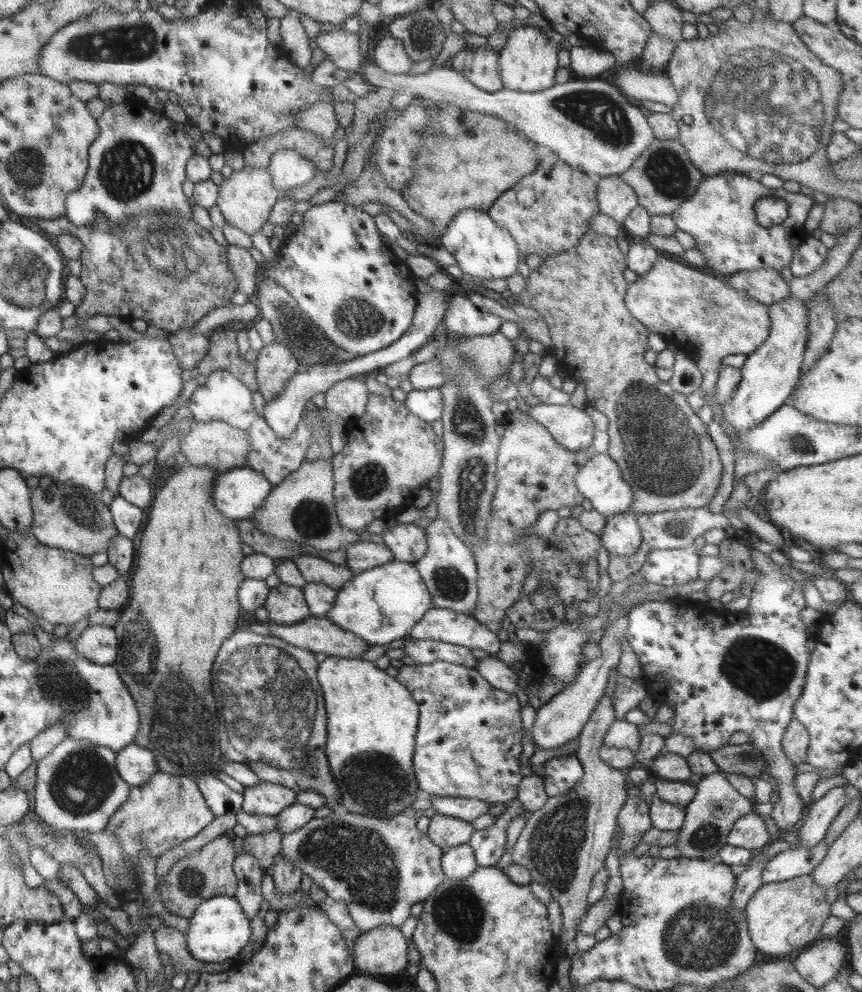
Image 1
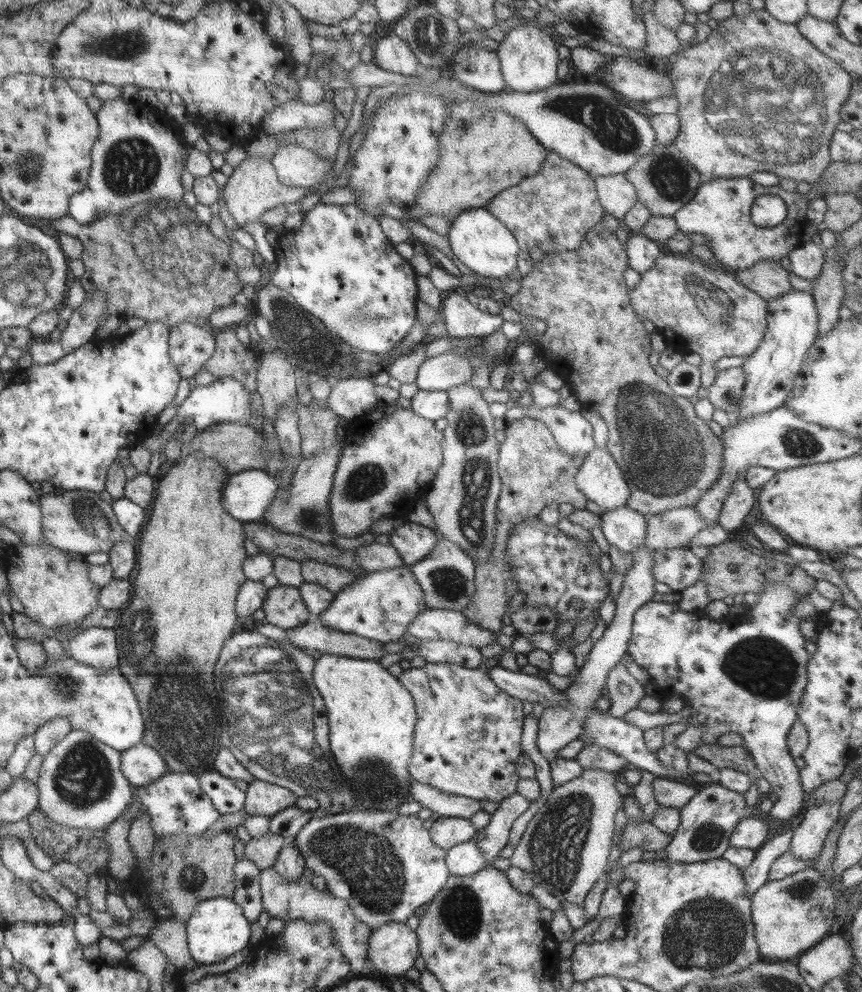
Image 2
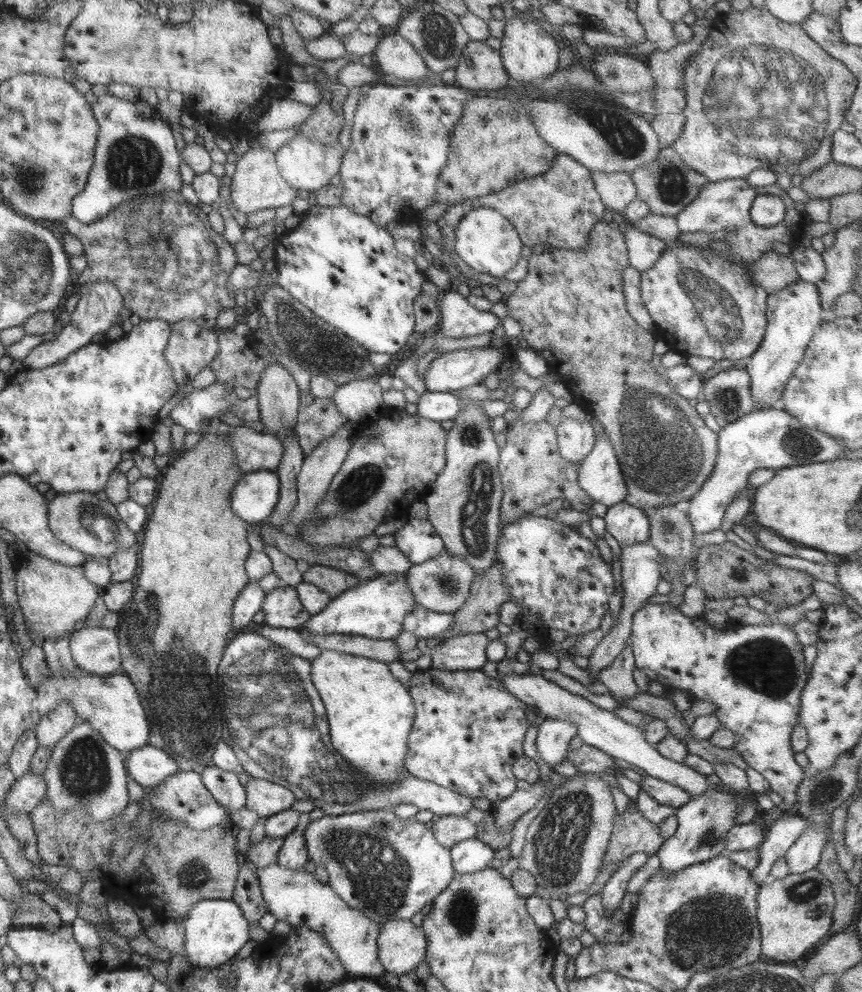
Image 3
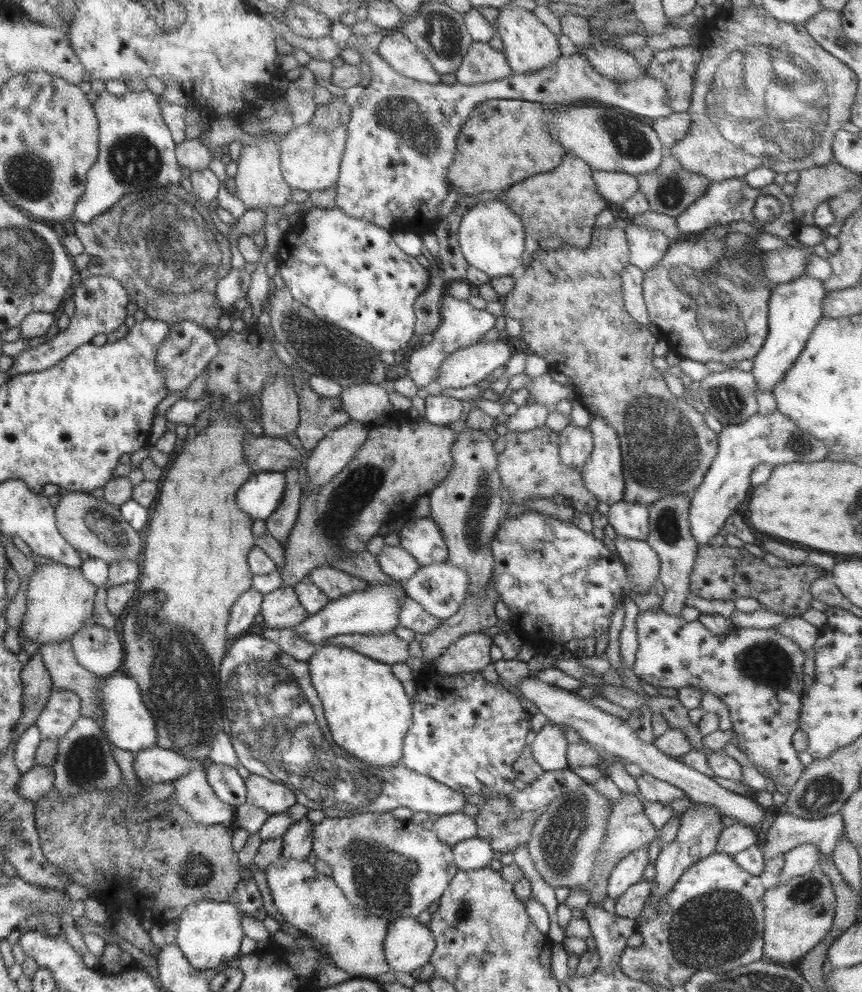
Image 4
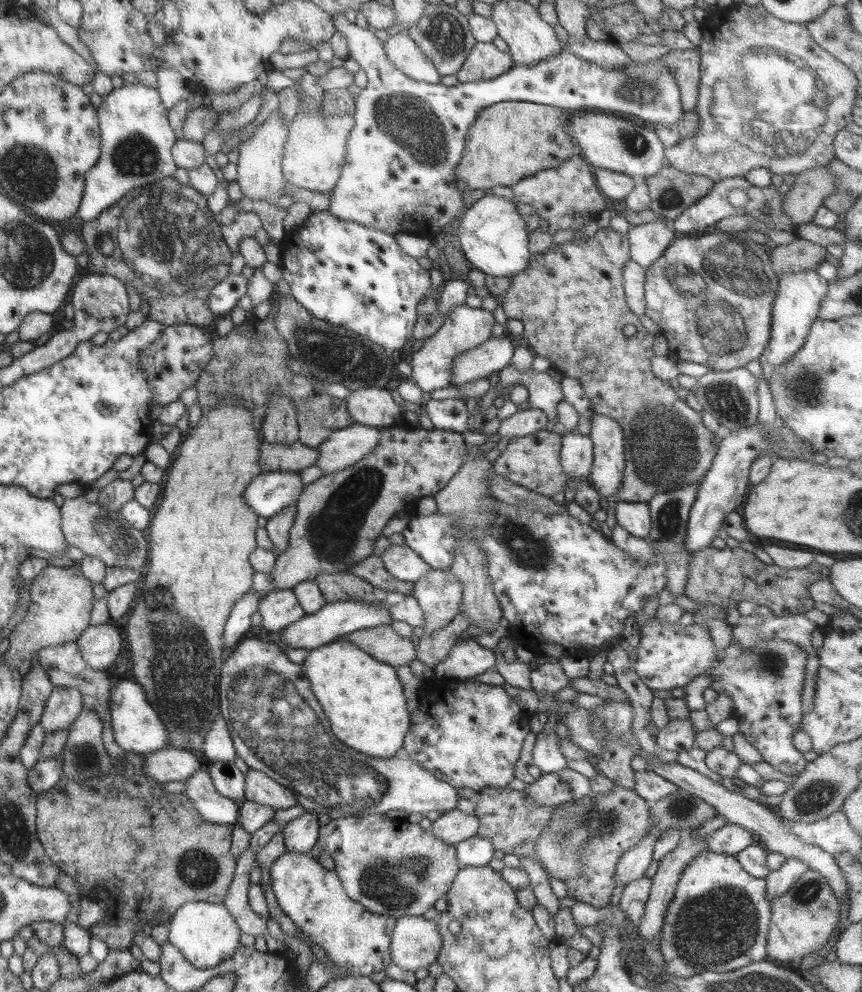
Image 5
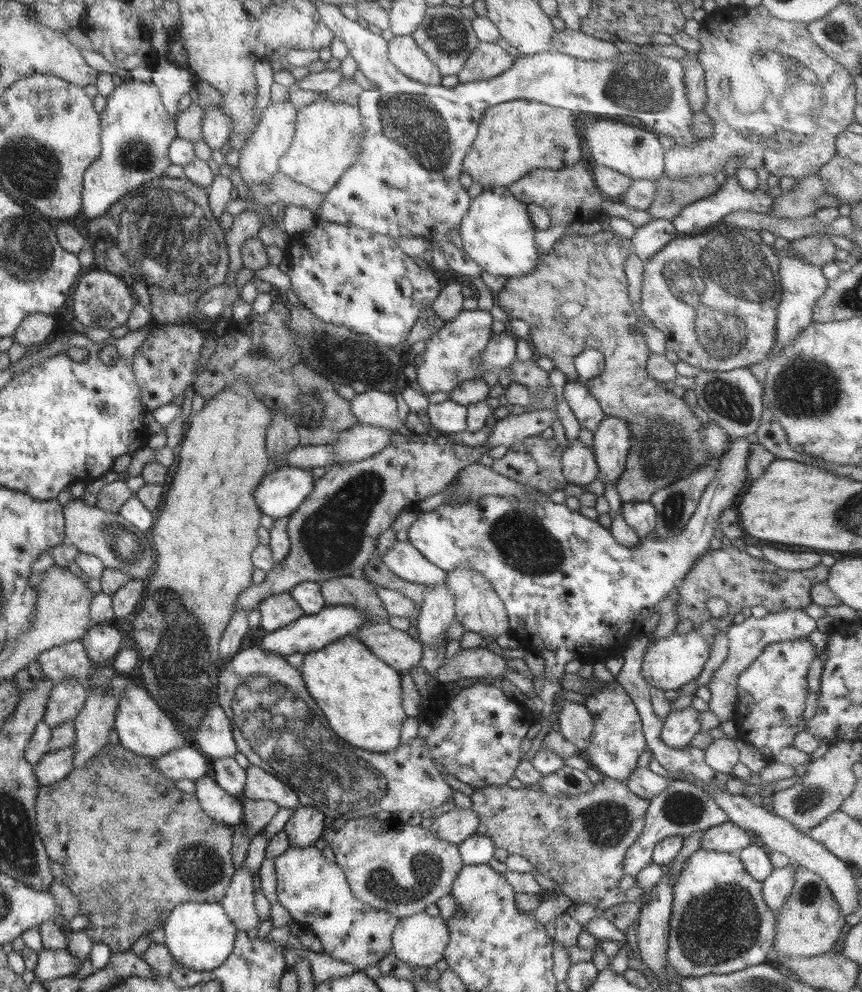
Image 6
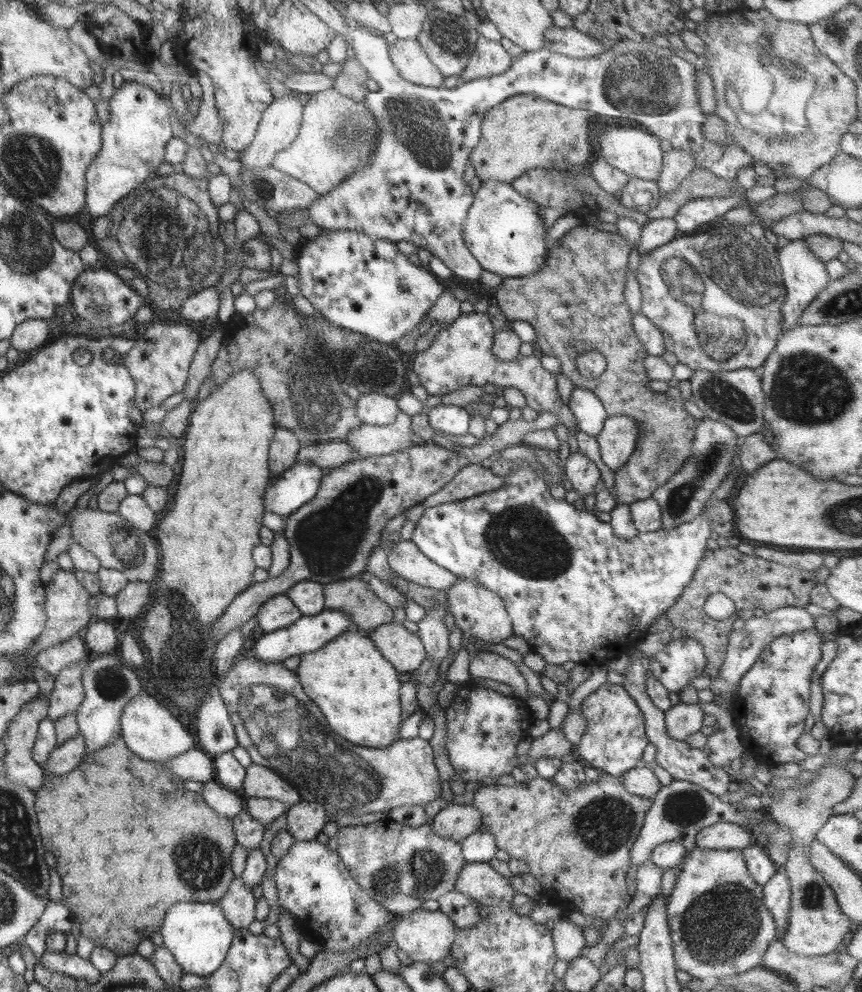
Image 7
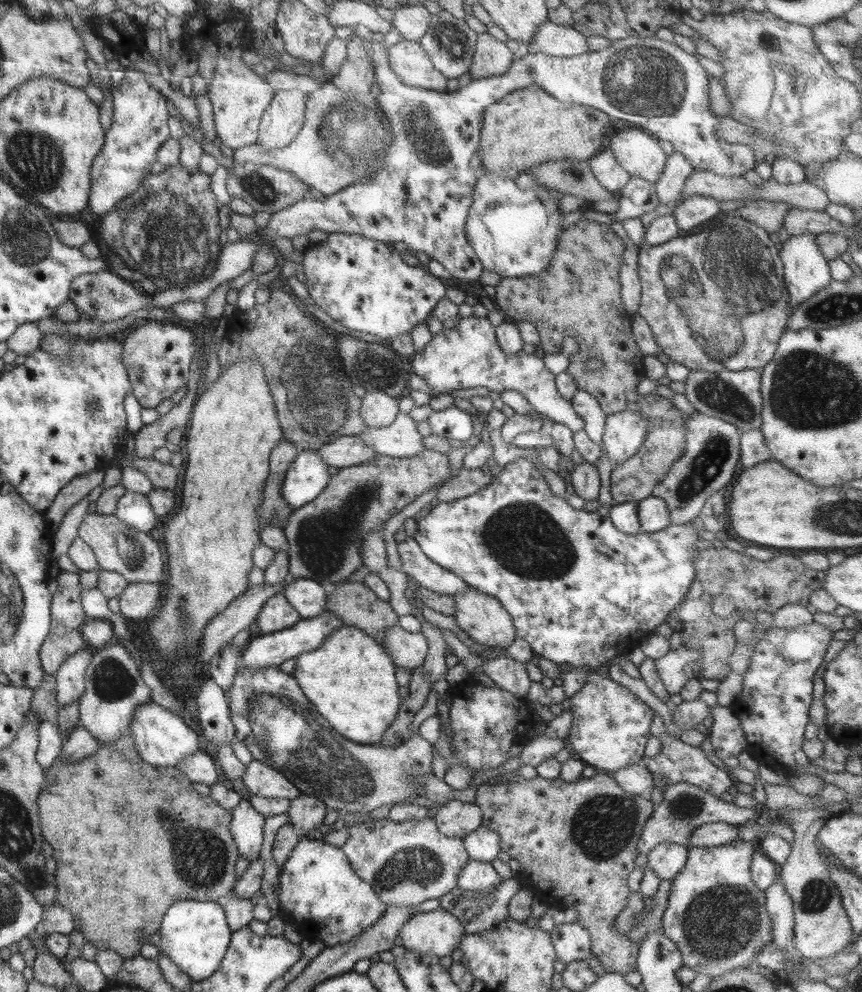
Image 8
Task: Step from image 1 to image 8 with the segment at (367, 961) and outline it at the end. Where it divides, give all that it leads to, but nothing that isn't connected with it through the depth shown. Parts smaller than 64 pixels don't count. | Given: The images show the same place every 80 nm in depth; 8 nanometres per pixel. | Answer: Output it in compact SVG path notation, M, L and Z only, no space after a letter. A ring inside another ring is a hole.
M439 907L414 913L401 926L399 943L410 953L441 959L457 950L464 934L462 923L455 915Z

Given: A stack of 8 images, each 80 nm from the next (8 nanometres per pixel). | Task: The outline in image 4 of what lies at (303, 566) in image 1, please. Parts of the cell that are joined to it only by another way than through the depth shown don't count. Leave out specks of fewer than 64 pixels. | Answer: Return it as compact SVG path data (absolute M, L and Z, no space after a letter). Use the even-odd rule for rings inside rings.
M328 565L313 568L306 580L315 584L330 601L368 586L365 580Z

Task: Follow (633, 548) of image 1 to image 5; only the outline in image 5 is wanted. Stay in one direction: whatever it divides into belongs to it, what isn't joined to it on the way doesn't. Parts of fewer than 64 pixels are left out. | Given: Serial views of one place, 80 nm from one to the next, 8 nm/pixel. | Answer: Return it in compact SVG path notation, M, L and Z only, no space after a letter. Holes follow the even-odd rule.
M616 502L616 522L623 530L636 538L647 540L650 534L651 514L646 502Z

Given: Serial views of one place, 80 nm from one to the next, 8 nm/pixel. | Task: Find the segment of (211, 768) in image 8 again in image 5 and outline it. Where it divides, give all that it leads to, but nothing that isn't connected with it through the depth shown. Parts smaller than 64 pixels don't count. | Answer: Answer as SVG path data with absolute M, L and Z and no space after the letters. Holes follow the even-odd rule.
M168 746L143 755L144 771L150 778L162 784L185 781L202 765L202 755L184 748Z

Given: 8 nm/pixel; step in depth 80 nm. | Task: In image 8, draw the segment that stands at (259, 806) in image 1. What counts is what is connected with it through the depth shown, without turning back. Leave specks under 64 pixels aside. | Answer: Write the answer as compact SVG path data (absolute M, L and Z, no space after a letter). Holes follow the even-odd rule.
M254 759L246 767L241 776L248 792L260 797L288 798L290 800L301 795L301 790L278 772L269 762Z

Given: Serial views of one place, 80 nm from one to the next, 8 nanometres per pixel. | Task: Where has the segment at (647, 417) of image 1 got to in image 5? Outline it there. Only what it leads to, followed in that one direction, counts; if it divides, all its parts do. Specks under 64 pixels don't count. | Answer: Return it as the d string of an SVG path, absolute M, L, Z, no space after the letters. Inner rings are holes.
M610 226L598 229L594 235L587 237L586 239L575 238L573 241L550 245L547 249L534 252L532 258L529 260L529 265L525 270L512 275L510 277L511 285L509 286L509 289L497 298L499 305L505 310L508 319L516 318L516 320L520 320L524 323L524 333L521 336L528 340L528 344L531 346L534 355L546 358L552 364L554 370L578 381L580 385L582 385L584 393L586 393L586 398L590 399L592 411L594 411L595 414L613 418L620 426L622 426L625 436L626 463L623 471L623 481L617 496L620 501L624 502L647 503L651 498L654 498L655 494L660 492L668 492L669 490L676 490L686 484L701 482L708 473L708 470L712 467L713 459L716 457L717 436L716 433L713 433L704 426L699 412L692 410L686 401L678 398L670 382L656 377L651 370L651 361L655 356L652 349L655 337L647 332L646 328L641 324L640 319L638 319L638 316L630 310L625 299L623 268L626 262L631 259L629 246L630 243L628 242L627 235L625 233L618 233L616 230L611 229ZM628 324L636 327L636 334L634 334L634 336L626 336L626 334L624 334L624 326ZM592 356L598 359L598 366L596 366L592 372L584 372L584 370L580 368L580 361L584 361L586 357Z

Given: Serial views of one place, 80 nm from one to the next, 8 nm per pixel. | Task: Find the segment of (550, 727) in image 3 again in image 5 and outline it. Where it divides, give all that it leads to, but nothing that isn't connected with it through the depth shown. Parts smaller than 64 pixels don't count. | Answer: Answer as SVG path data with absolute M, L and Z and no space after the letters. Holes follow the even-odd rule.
M554 731L537 735L532 760L543 773L556 773L567 767L568 760L559 747L560 739Z

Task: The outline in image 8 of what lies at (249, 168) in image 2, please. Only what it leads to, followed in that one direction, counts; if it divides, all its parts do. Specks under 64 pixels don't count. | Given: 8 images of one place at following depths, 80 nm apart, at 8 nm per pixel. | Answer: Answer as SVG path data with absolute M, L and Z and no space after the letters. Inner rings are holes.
M294 88L276 91L259 124L259 144L265 150L283 149L303 128L308 93Z

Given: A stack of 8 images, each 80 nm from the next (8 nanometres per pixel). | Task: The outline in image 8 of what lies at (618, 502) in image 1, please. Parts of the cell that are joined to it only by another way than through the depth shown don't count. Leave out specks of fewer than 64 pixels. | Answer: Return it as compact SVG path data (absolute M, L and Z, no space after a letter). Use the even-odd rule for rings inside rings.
M623 411L608 414L601 442L608 459L620 465L635 456L649 433L648 429L649 422L640 413Z

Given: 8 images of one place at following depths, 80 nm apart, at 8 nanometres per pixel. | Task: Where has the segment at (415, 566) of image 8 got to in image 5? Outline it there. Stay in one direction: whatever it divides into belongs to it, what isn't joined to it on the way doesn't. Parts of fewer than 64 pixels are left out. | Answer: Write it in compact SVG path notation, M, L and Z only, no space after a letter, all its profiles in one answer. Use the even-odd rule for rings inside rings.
M393 545L381 555L384 568L398 580L413 583L434 569L408 545Z

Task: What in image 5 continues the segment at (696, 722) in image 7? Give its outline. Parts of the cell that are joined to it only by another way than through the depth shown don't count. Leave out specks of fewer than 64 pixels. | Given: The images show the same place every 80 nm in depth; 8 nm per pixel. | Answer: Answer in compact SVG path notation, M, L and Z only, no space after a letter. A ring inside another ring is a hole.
M689 717L671 720L667 726L657 731L657 748L665 753L676 754L695 746L696 728Z

